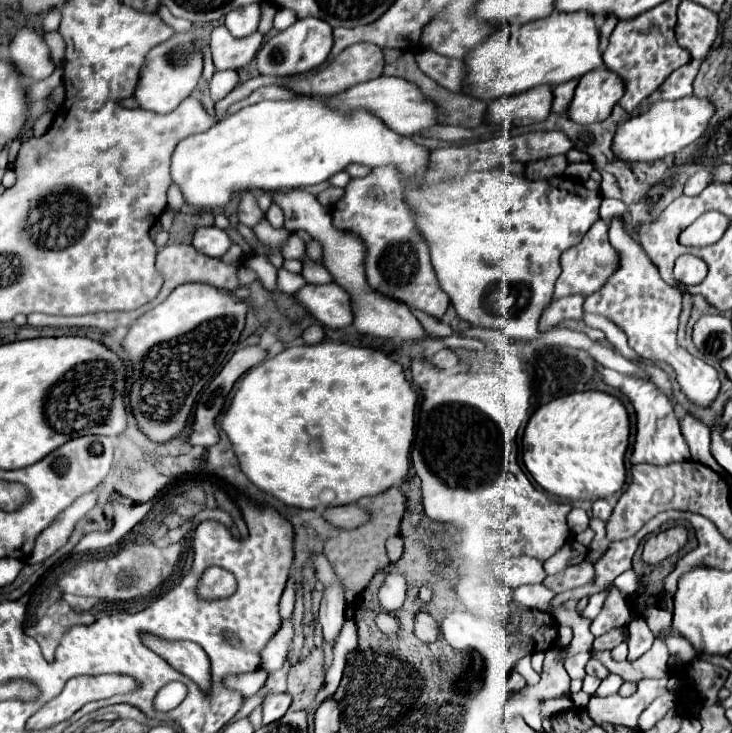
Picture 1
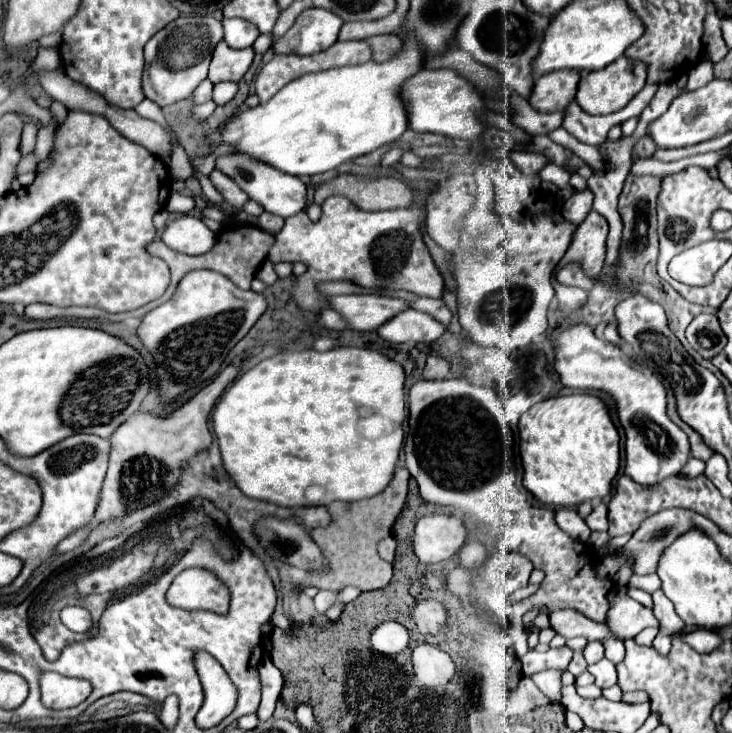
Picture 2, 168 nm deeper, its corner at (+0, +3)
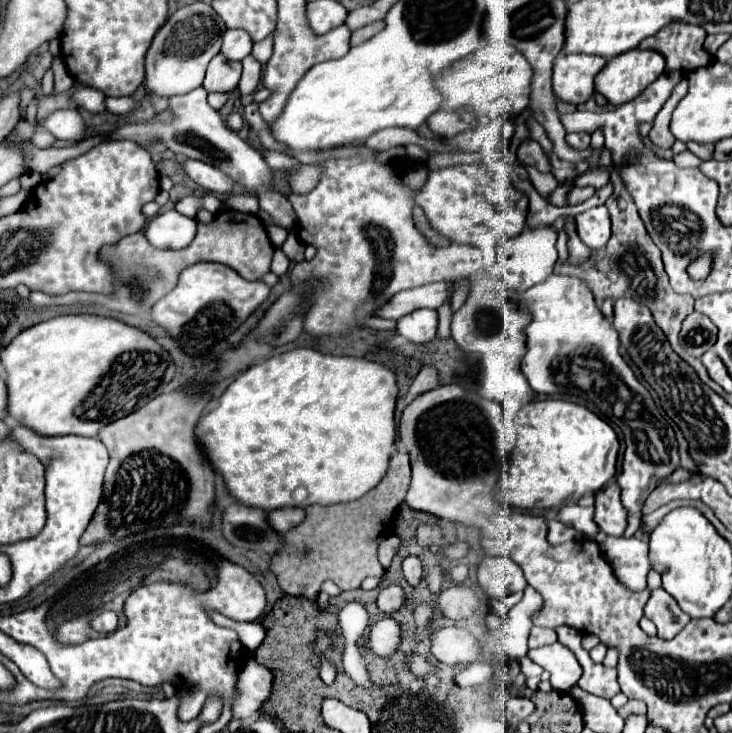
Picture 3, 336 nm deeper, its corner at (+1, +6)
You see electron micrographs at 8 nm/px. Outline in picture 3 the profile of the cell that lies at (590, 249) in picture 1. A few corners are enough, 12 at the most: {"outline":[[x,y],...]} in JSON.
{"outline":[[608,209],[576,215],[576,233],[590,249],[610,239]]}

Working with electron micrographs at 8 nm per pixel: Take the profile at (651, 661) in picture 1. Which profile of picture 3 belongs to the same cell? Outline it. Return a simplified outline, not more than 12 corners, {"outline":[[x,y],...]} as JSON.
{"outline":[[664,589],[652,591],[644,615],[660,639],[672,639],[690,621]]}

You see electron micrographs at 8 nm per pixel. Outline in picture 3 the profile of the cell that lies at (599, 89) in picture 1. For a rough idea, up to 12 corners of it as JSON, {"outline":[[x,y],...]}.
{"outline":[[632,49],[594,77],[612,105],[638,97],[664,71],[658,51]]}

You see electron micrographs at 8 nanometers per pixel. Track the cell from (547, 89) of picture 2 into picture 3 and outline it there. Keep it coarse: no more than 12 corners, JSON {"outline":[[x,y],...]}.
{"outline":[[558,55],[552,87],[562,103],[580,105],[594,93],[606,59]]}

